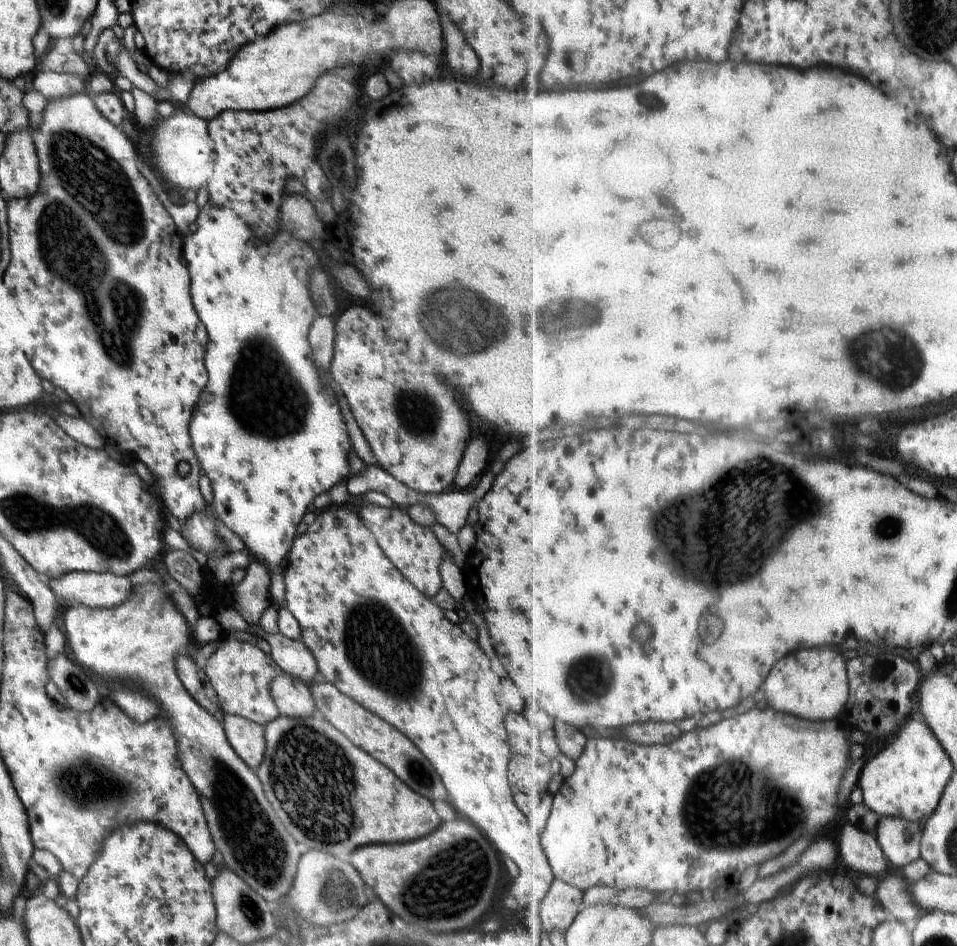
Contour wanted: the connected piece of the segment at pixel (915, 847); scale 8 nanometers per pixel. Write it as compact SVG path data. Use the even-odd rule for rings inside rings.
M881 817L875 835L890 862L898 868L910 866L922 856L922 830L919 822L910 822L905 818Z

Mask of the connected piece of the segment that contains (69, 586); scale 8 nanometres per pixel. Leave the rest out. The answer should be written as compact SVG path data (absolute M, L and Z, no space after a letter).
M90 571L45 579L45 583L62 606L83 604L90 608L110 608L122 604L132 594L133 588L128 577Z

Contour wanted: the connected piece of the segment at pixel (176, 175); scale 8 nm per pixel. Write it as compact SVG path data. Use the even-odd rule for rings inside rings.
M176 109L170 118L161 118L147 138L154 167L166 180L166 184L178 188L176 192L198 192L208 184L214 164L214 144L208 132L207 121Z

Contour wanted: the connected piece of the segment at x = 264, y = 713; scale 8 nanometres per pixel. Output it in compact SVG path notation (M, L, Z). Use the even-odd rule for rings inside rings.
M230 634L222 635L218 640L215 653L206 660L202 670L208 676L210 684L218 697L220 708L226 715L244 717L264 727L280 716L276 702L270 694L270 682L282 674L274 659L264 653L258 645L236 640Z

